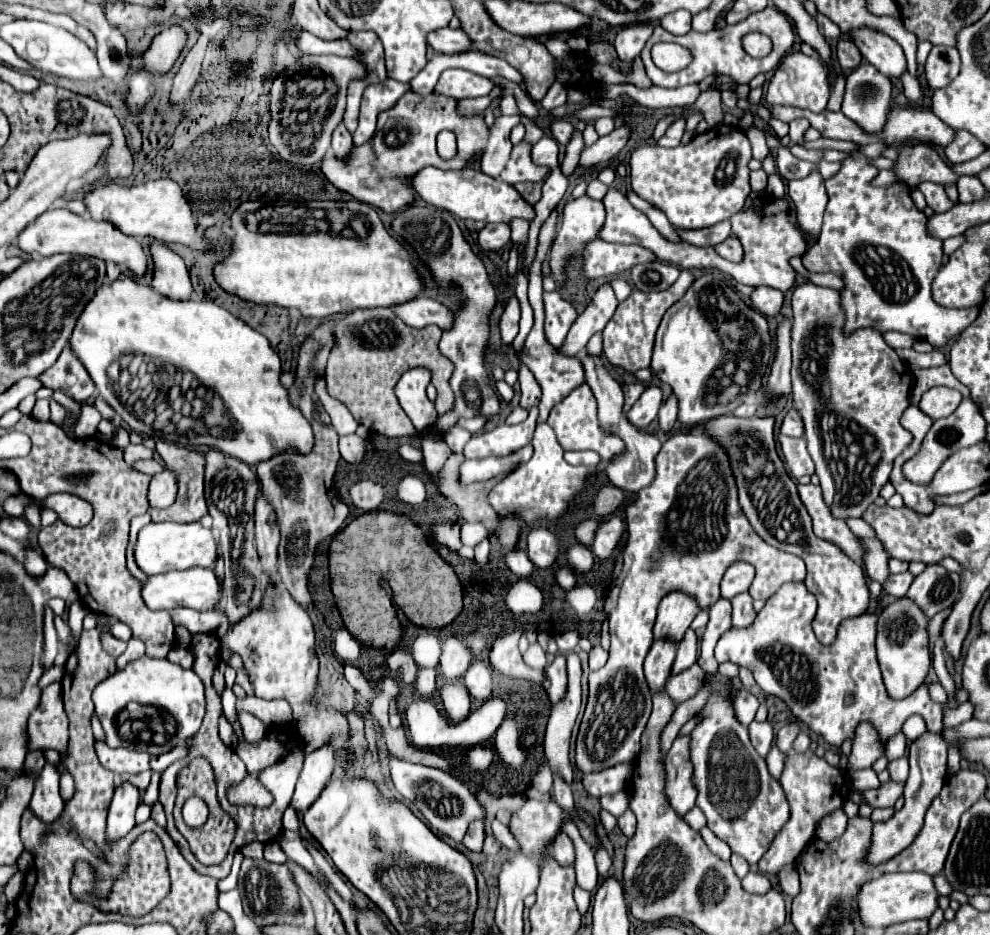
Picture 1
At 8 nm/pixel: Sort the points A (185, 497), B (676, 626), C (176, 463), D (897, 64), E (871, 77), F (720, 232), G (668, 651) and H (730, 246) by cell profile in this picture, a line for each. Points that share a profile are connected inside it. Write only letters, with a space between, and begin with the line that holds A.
A C
B
D
E
F
G
H

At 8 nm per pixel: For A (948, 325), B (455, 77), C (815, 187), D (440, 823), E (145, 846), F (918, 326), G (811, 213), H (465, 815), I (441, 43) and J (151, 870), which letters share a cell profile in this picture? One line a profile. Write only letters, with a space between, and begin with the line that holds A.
A F
B
C G
D H
E J
I

